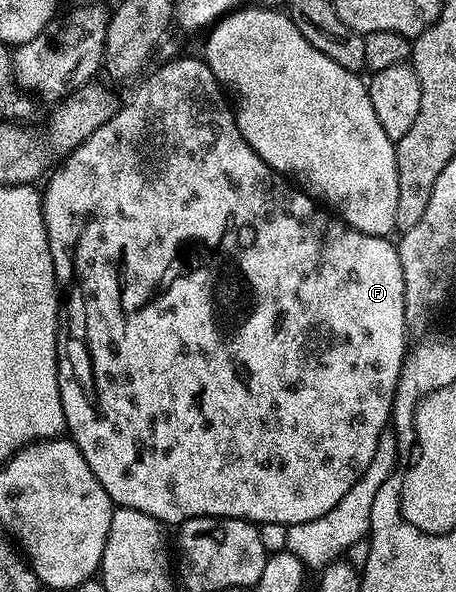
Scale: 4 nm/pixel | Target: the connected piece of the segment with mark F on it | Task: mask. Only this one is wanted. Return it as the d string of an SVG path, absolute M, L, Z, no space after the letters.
M198 57L198 58L178 58L178 59L176 59L176 60L175 60L175 62L170 62L170 63L168 63L168 64L167 64L167 66L162 66L162 67L160 67L160 68L159 68L159 70L158 70L158 71L156 71L156 72L155 72L155 74L154 74L154 75L152 75L152 76L151 76L151 78L150 78L150 79L148 79L148 80L147 80L147 82L146 82L146 83L144 83L144 84L143 84L143 86L142 86L142 87L140 87L140 88L139 88L139 90L138 90L138 95L136 95L136 96L135 96L135 98L134 98L134 99L132 99L132 100L131 100L131 102L130 102L130 103L128 103L128 104L127 104L127 106L126 106L126 107L124 107L124 108L123 108L123 110L122 110L122 107L121 107L121 109L119 109L119 110L118 110L118 111L117 111L117 112L115 112L115 113L113 113L113 114L112 114L112 115L111 115L111 117L110 117L110 119L109 119L109 120L108 120L108 121L107 121L107 122L105 122L105 123L104 123L104 124L103 124L103 126L101 126L101 127L100 127L100 128L96 128L96 132L92 132L92 136L88 136L88 140L84 140L84 141L83 141L83 142L82 142L82 143L81 143L81 144L79 144L79 146L77 146L77 148L76 148L76 149L74 149L74 150L72 150L72 151L70 151L70 153L69 153L69 154L67 154L67 155L66 155L66 156L65 156L65 158L64 158L64 161L63 161L63 162L62 162L62 163L64 163L64 164L63 164L63 166L62 166L62 167L60 167L60 168L59 168L59 170L58 170L58 171L56 171L56 172L55 172L55 174L54 174L54 175L52 175L52 174L53 174L53 173L51 173L51 174L50 174L50 175L49 175L49 178L50 178L50 177L51 177L51 178L50 178L50 183L48 183L48 184L47 184L47 186L46 186L46 190L45 190L45 189L43 189L43 190L42 190L42 191L41 191L41 195L42 195L42 215L43 215L43 216L44 216L44 224L45 224L45 225L46 225L46 231L47 231L47 232L48 232L48 238L49 238L49 244L50 244L50 251L51 251L51 252L52 252L52 260L53 260L53 261L54 261L54 275L55 275L55 276L56 276L56 277L57 277L57 278L58 278L58 285L59 285L59 287L61 287L61 289L62 289L62 290L63 290L63 291L64 291L64 301L63 301L63 302L62 302L62 303L61 303L61 306L60 306L60 337L59 337L59 340L58 340L58 383L59 383L59 384L60 384L60 400L61 400L61 401L62 401L62 403L63 403L63 404L64 404L64 420L65 420L65 421L66 421L66 430L67 430L67 431L68 431L68 434L69 434L69 437L70 437L70 438L71 438L71 439L72 439L72 440L73 440L73 441L74 441L74 443L76 443L76 444L77 444L77 446L78 446L78 447L79 447L79 448L80 448L80 452L81 452L81 453L82 453L82 455L83 455L83 456L84 456L84 460L88 460L88 468L92 468L92 472L93 472L93 473L94 473L94 475L95 475L95 476L96 476L96 480L100 480L100 484L101 484L101 485L102 485L102 487L103 487L103 488L104 488L104 492L108 492L108 496L109 496L109 497L110 497L110 499L111 499L111 500L113 500L113 501L114 501L114 505L115 505L115 507L118 507L118 508L132 508L132 509L133 509L133 510L135 510L135 511L136 511L136 512L144 512L144 513L145 513L145 514L147 514L147 515L148 515L148 516L152 516L152 517L153 517L153 518L154 518L154 519L155 519L155 520L156 520L156 521L157 521L157 522L160 522L160 523L163 523L163 524L169 524L169 522L174 522L174 523L173 523L173 524L181 524L181 523L183 523L183 522L186 522L186 521L187 521L187 520L189 520L189 518L244 518L244 519L246 519L246 521L247 521L247 522L252 522L252 523L255 523L255 524L261 524L261 523L264 523L264 522L275 522L275 523L276 523L276 524L284 524L284 525L285 525L285 526L287 526L287 527L288 527L288 528L289 528L289 527L291 527L291 526L298 526L298 525L300 525L300 524L301 524L301 522L311 522L311 521L312 521L312 520L316 520L316 519L317 519L317 518L322 518L322 517L323 517L323 516L325 516L325 515L326 515L326 514L327 514L327 513L328 513L328 512L332 512L332 508L336 508L336 504L340 504L340 500L344 500L344 496L345 496L345 495L346 495L346 494L347 494L347 493L348 493L348 491L350 491L350 489L352 489L352 488L353 488L353 487L354 487L354 485L355 485L355 484L356 484L356 480L360 480L360 476L361 476L361 475L362 475L362 473L364 473L364 471L366 471L366 469L367 469L367 468L368 468L368 464L372 464L372 456L376 456L376 444L377 444L377 443L378 443L378 441L379 441L379 440L380 440L380 436L381 436L381 435L382 435L382 434L383 434L383 432L385 432L385 431L386 431L386 430L387 430L387 429L388 429L388 427L389 427L389 426L390 426L390 425L391 425L391 422L392 422L392 415L393 415L393 412L394 412L394 393L395 393L395 392L396 392L396 388L397 388L397 387L398 387L398 381L400 381L400 379L401 379L401 378L402 378L402 367L403 367L403 366L405 366L405 364L406 364L406 359L407 359L407 357L408 357L408 345L407 345L407 346L406 346L406 326L407 326L407 327L408 327L408 319L407 319L407 316L406 316L406 292L405 292L405 290L404 290L404 268L403 268L403 267L402 267L402 265L401 265L401 264L400 264L400 256L399 256L399 255L398 255L398 248L397 248L397 245L395 245L395 243L394 243L394 242L393 242L393 241L391 241L391 242L389 242L389 241L390 241L390 240L391 240L391 239L390 239L390 238L389 238L389 237L386 237L386 236L383 236L383 235L381 235L381 234L362 234L362 233L361 233L361 232L359 232L359 231L358 231L358 230L357 230L357 229L356 229L356 228L352 228L352 227L351 227L351 226L350 226L350 225L348 225L348 224L347 224L347 222L343 222L343 221L342 221L342 219L341 219L341 218L339 218L339 217L337 217L337 216L335 216L335 215L334 215L334 214L333 214L333 213L331 213L331 211L330 211L330 210L329 210L329 209L326 209L326 208L323 208L323 207L322 207L322 206L321 206L321 205L319 205L319 203L318 203L318 202L317 202L317 201L315 201L315 199L313 199L313 198L311 198L311 197L310 197L310 195L309 195L309 194L307 194L307 193L306 193L306 191L305 191L305 190L303 190L303 189L301 189L301 188L299 188L299 187L298 187L298 186L297 186L297 185L294 185L294 186L295 186L295 187L294 187L294 186L289 186L289 184L288 184L288 183L286 183L286 182L289 182L289 181L287 181L287 179L286 179L286 178L285 178L285 177L283 177L283 175L280 175L280 174L277 174L277 172L276 172L276 171L275 171L275 170L273 170L273 169L272 169L272 167L271 167L271 166L270 166L270 165L269 165L269 164L267 164L267 163L266 163L266 162L265 162L265 161L264 161L264 160L260 160L260 156L259 156L259 155L258 155L258 153L257 153L257 152L255 152L255 150L253 150L253 148L252 148L252 147L250 147L250 145L249 145L249 144L248 144L248 140L244 140L244 136L243 136L243 135L242 135L242 133L241 133L241 132L240 132L240 128L239 128L239 127L238 127L238 120L237 120L237 117L236 117L236 114L235 114L235 111L234 111L234 110L233 110L233 109L232 109L232 106L231 106L231 103L230 103L230 106L229 106L229 104L228 104L228 103L226 103L226 98L225 98L225 96L226 96L226 97L227 97L227 95L226 95L226 94L225 94L225 93L224 93L224 90L223 90L223 87L222 87L222 86L221 86L221 85L220 85L220 83L219 83L219 80L218 80L218 77L217 77L217 76L216 76L216 75L214 75L214 74L213 74L213 73L212 73L212 72L211 72L211 71L210 71L210 67L209 67L209 66L207 66L207 65L206 65L206 63L205 63L205 61L203 61L203 59L202 59L202 58L201 58L201 57Z

